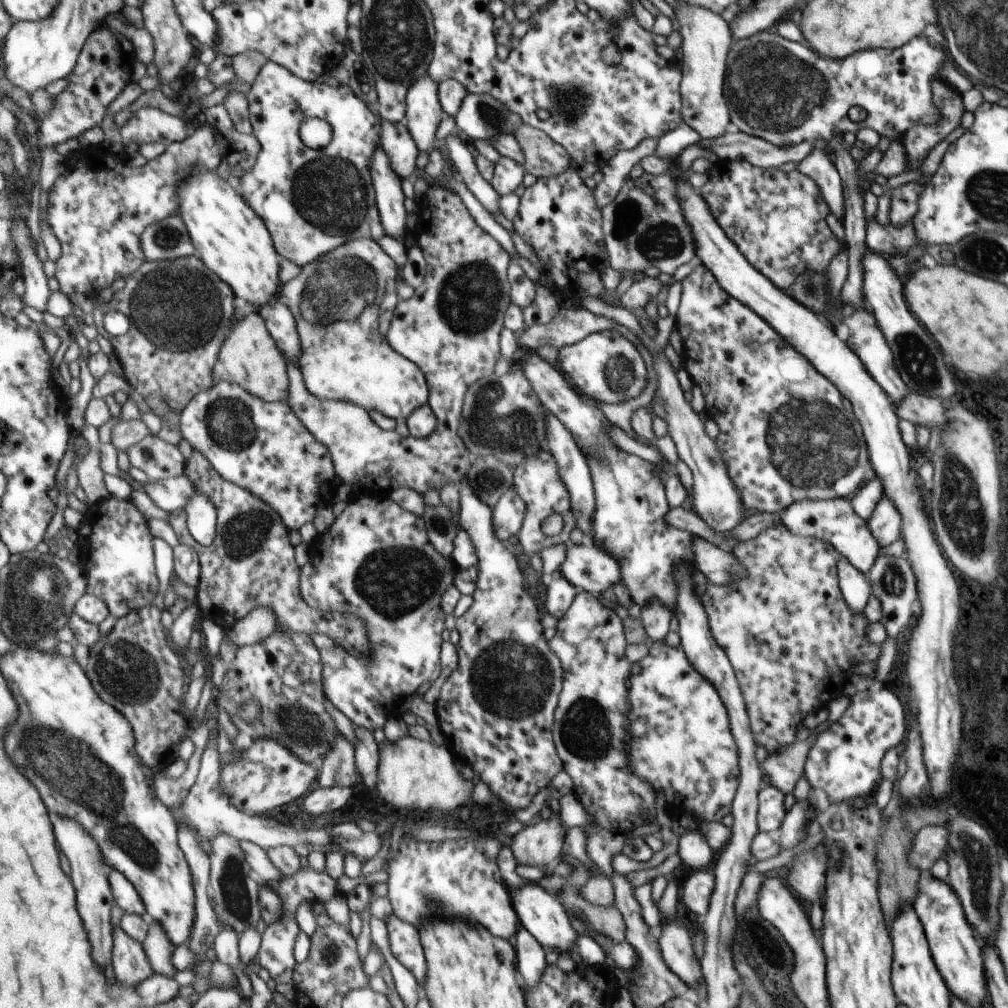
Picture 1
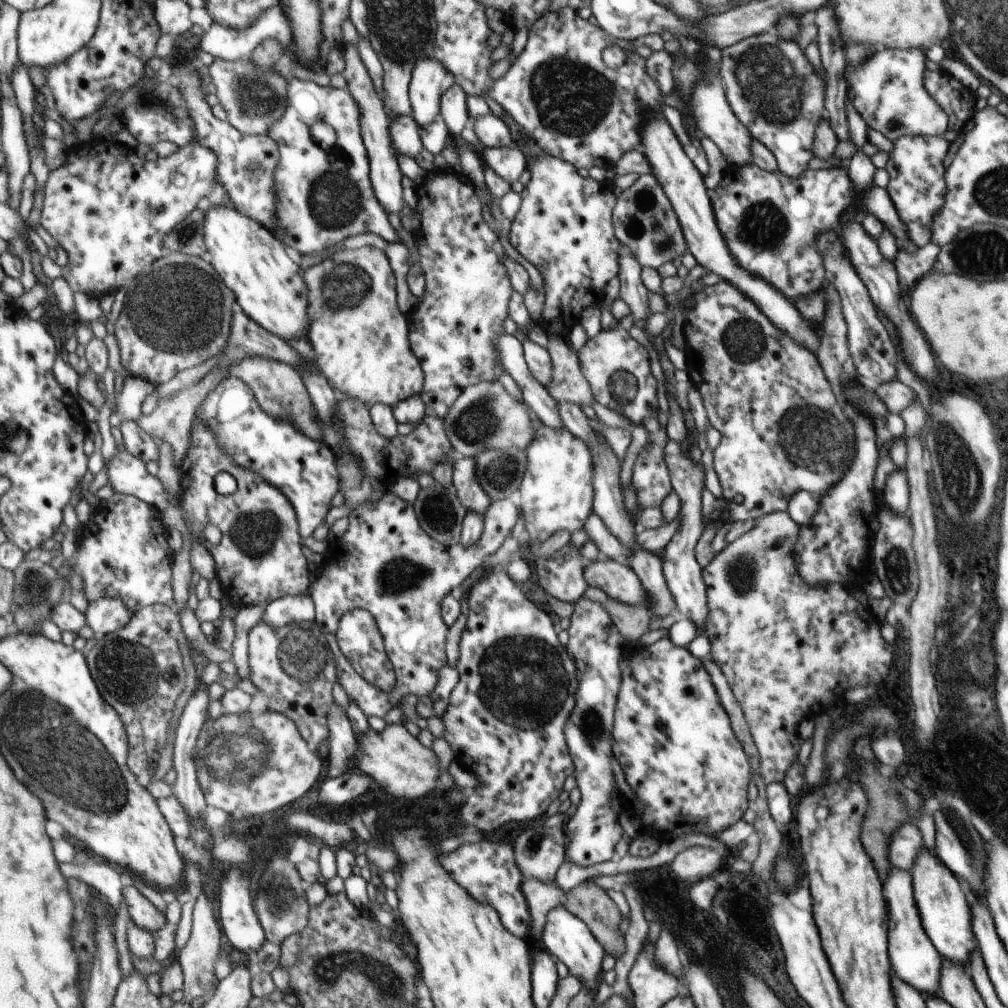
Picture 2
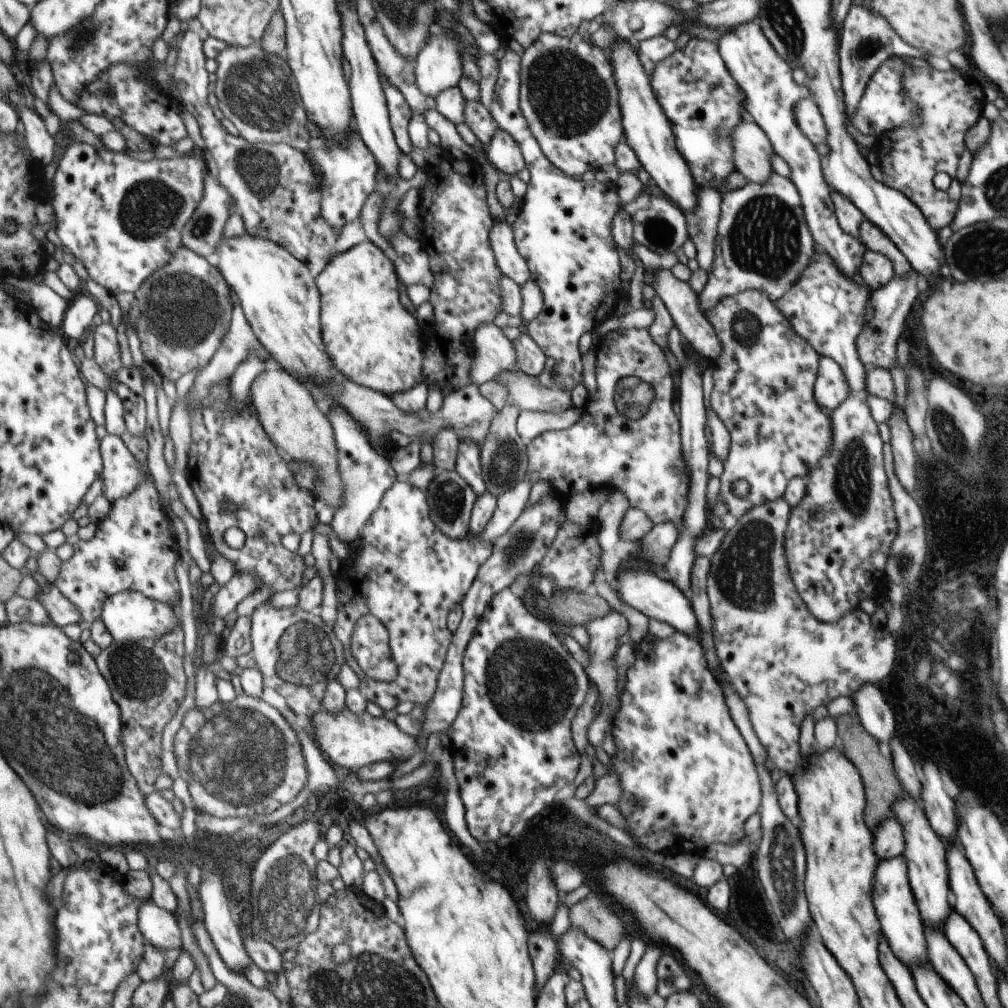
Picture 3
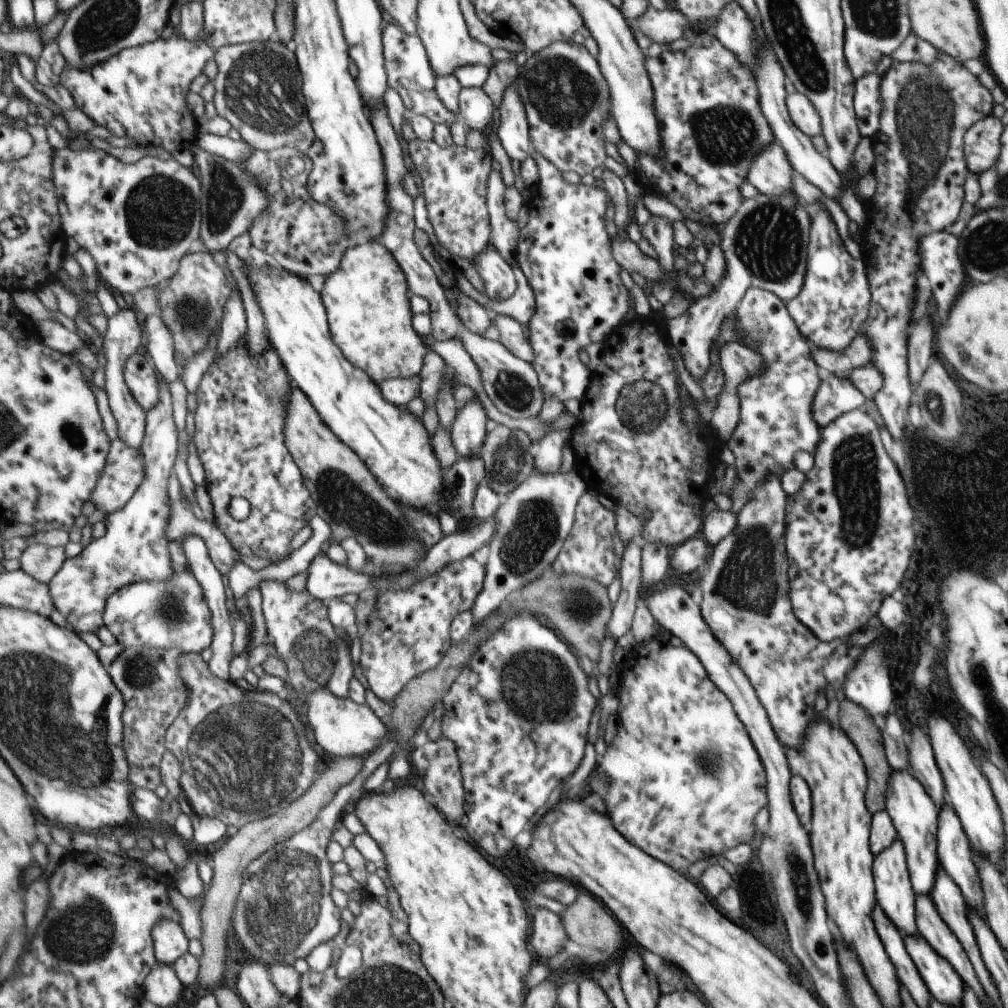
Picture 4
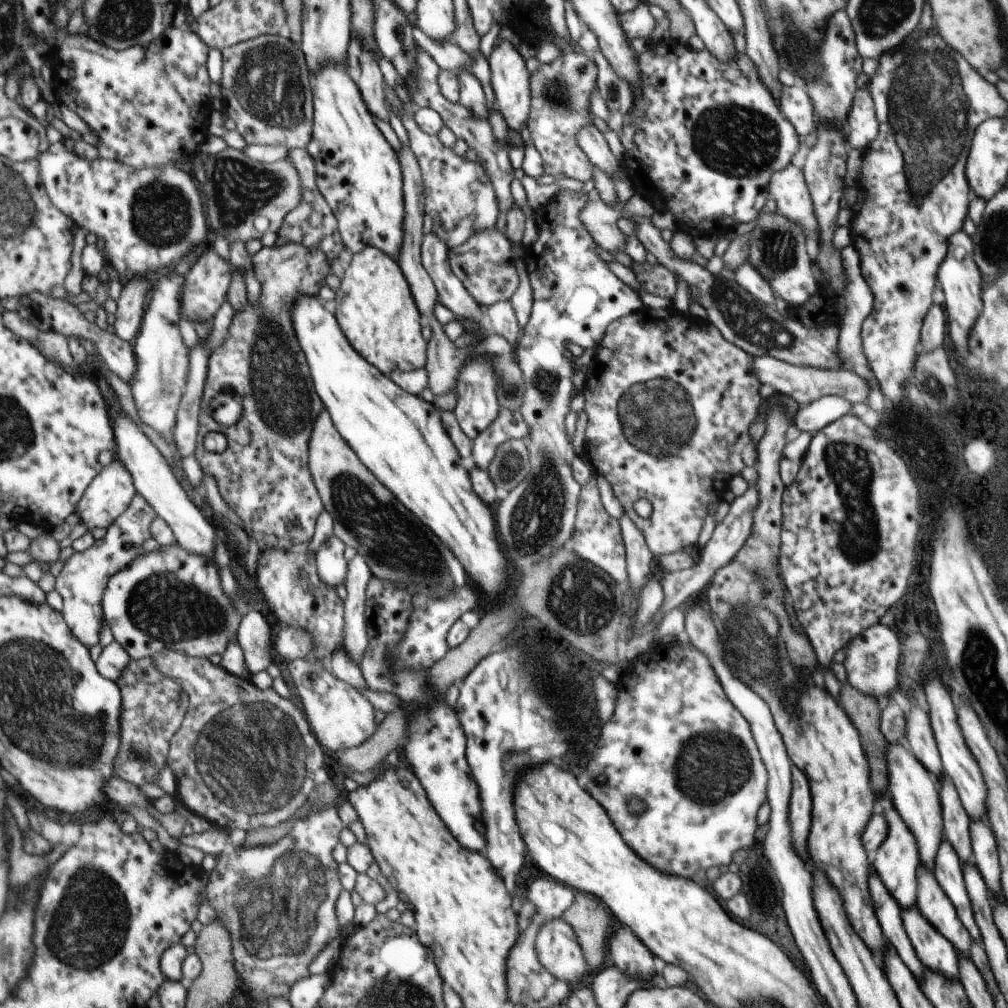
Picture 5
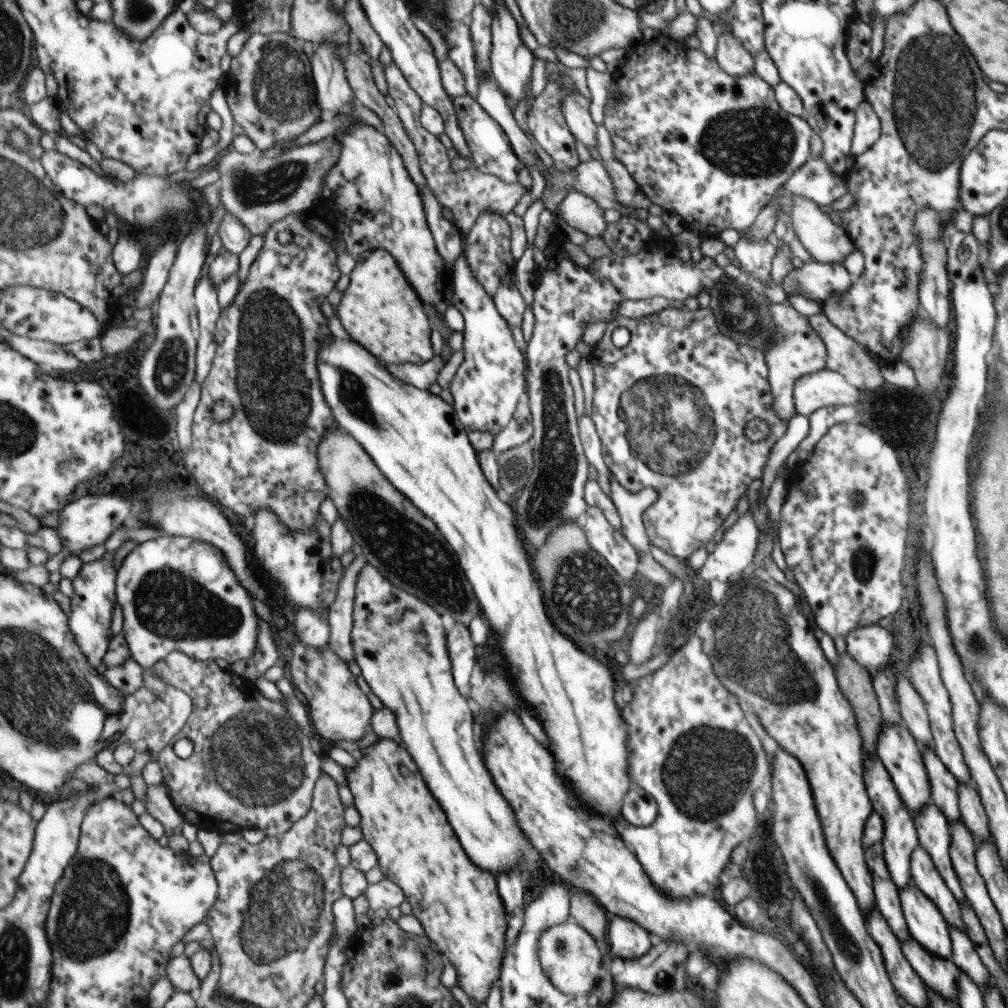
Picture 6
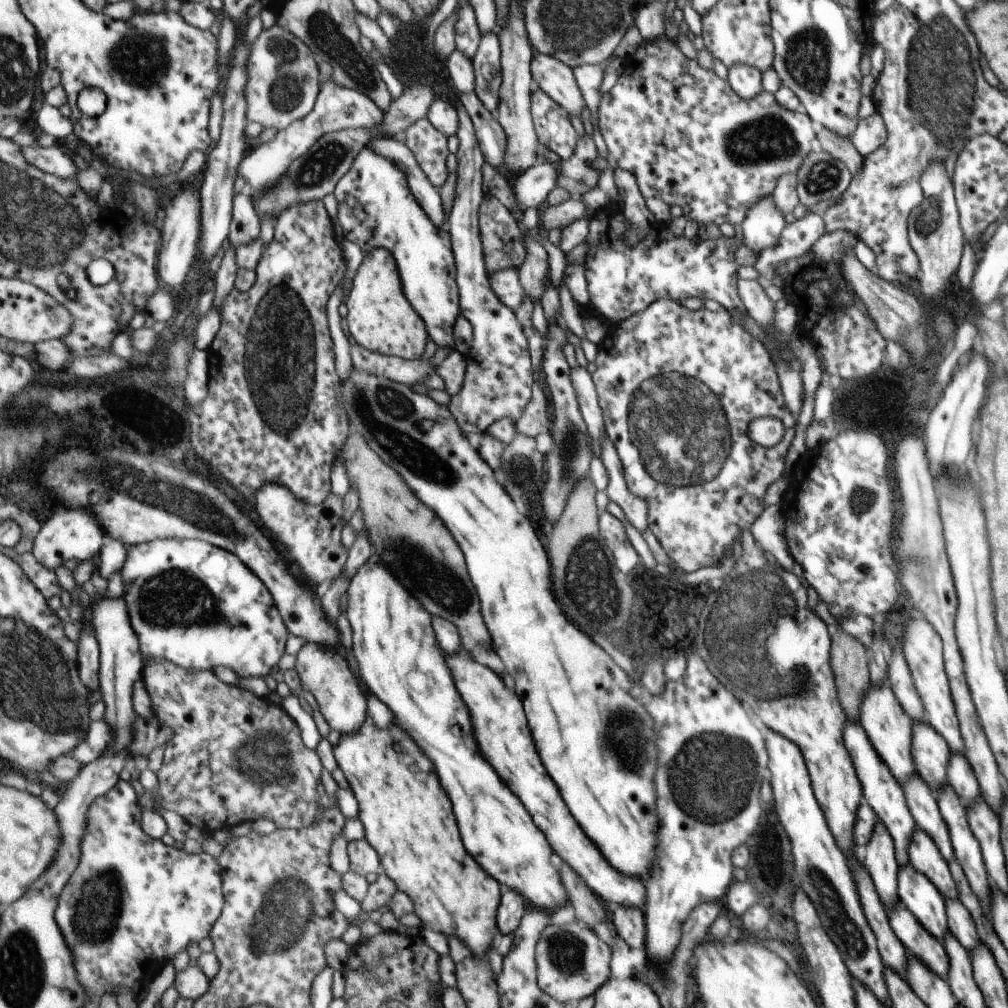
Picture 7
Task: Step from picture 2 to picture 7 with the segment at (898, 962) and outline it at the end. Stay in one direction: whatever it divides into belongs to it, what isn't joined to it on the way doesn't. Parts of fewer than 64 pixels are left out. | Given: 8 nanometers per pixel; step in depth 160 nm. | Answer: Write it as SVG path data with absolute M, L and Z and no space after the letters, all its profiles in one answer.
M858 722L845 724L845 744L849 744L849 752L853 752L853 760L857 760L857 774L861 776L861 784L865 784L865 799L871 811L877 816L877 819L889 836L893 840L893 852L895 853L896 863L899 866L907 866L908 846L913 838L913 832L917 830L916 822L913 821L911 810L907 806L907 795L902 787L897 784L887 766L881 761L881 758L875 753L873 746L869 743L863 728Z

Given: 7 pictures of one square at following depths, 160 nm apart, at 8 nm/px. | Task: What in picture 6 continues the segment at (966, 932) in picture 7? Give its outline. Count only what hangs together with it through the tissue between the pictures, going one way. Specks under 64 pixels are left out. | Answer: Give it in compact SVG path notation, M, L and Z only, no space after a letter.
M959 927L951 929L952 958L951 961L959 969L965 971L969 978L981 989L985 990L987 982L990 982L990 974L983 966L979 955L975 952L971 939L965 931Z

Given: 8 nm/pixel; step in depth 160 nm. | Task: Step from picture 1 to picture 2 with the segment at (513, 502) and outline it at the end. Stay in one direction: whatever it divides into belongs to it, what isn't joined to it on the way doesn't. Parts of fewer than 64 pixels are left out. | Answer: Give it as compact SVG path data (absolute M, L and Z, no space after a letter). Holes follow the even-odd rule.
M387 488L380 499L351 510L347 516L349 528L341 539L328 540L329 548L323 554L321 564L317 565L316 581L312 584L310 592L316 602L317 618L315 622L324 632L327 647L336 658L338 681L346 688L352 702L355 701L367 716L387 716L391 708L399 706L405 696L416 696L419 699L431 696L437 686L440 672L444 666L449 665L448 653L445 652L449 626L443 617L444 600L449 594L456 593L459 584L475 573L481 564L485 564L489 556L501 546L507 532L515 524L517 512L519 512L518 506L513 505L508 498L494 500L489 504L488 511L483 514L482 531L477 541L468 547L461 547L459 543L444 545L423 528L414 504L403 500ZM355 609L367 609L377 619L380 631L384 636L386 651L394 664L398 680L393 692L388 693L383 689L375 690L377 696L369 700L367 700L367 694L369 694L367 690L369 690L370 682L353 670L352 662L343 654L338 641L337 632L341 619Z

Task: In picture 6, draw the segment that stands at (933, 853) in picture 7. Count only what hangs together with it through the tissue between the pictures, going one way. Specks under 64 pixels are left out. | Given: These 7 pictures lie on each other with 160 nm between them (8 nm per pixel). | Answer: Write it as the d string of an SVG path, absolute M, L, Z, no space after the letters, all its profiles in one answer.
M917 846L911 854L911 880L925 896L937 904L949 928L959 927L964 931L960 904L943 882L927 851L921 846Z

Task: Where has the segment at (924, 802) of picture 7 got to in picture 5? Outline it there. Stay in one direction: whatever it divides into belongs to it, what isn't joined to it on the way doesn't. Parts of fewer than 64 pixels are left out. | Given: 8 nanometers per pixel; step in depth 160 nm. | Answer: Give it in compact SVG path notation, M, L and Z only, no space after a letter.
M945 838L940 840L939 850L933 859L933 876L949 902L954 906L958 919L973 941L980 940L980 932L975 924L972 908L962 877L962 867L951 844Z

